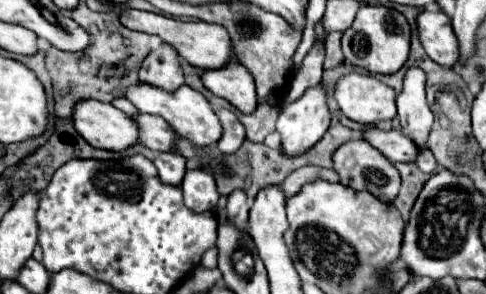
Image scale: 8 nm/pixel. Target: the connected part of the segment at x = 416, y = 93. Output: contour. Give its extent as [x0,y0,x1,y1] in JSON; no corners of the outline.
[397,68,437,174]

